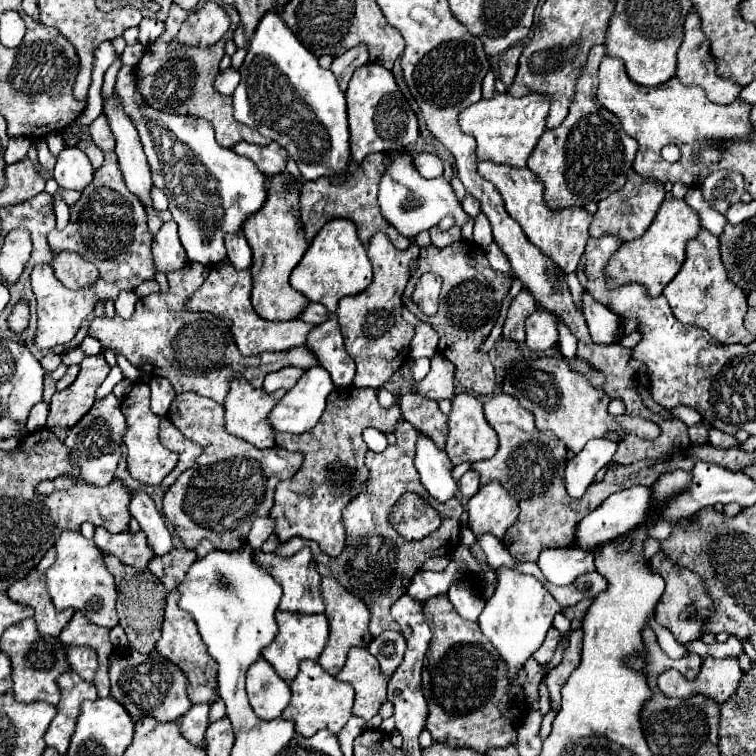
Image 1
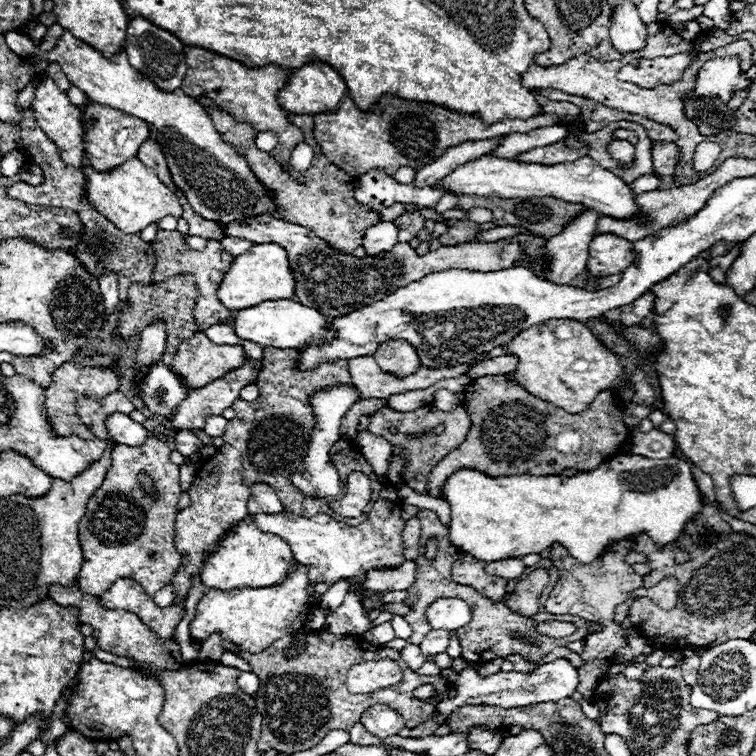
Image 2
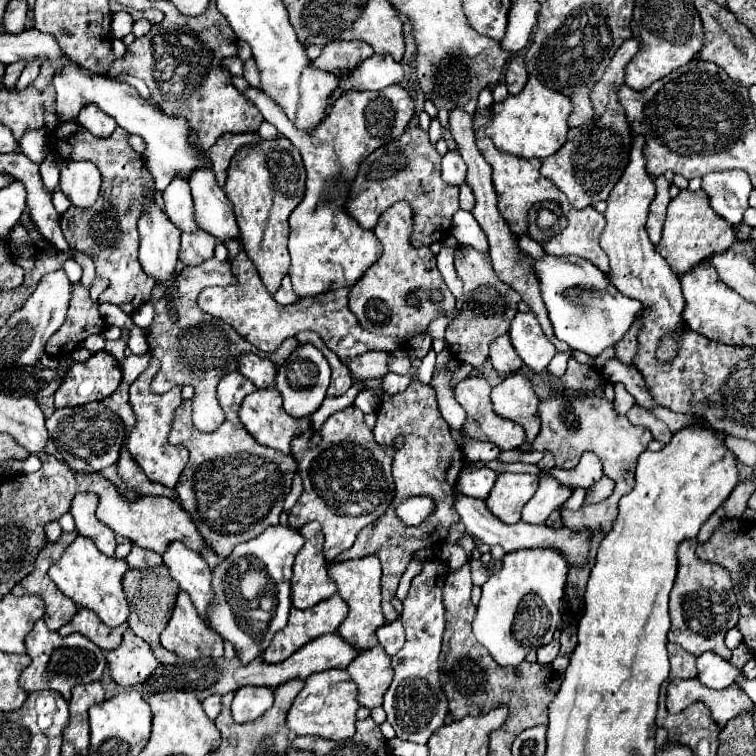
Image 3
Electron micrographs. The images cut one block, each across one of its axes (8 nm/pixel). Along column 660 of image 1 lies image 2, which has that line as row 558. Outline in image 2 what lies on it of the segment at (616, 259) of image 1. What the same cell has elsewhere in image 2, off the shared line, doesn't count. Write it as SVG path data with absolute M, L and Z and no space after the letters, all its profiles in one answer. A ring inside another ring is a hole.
M248 514L238 526L234 526L222 540L216 552L212 552L202 566L202 582L208 588L216 590L234 590L234 588L244 588L244 586L272 586L276 582L282 582L290 568L294 566L292 552L288 544L278 538L276 534L262 532L252 514Z

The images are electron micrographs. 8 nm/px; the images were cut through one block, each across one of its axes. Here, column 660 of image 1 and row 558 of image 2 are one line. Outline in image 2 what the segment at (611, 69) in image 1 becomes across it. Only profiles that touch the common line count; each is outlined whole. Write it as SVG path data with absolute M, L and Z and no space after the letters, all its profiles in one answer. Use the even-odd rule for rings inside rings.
M150 436L138 448L116 444L112 450L112 468L104 484L100 484L88 500L86 512L78 524L78 540L84 552L84 564L78 574L80 588L92 592L92 596L102 596L118 578L138 580L150 596L164 588L182 562L182 554L174 544L176 504L180 494L178 466L170 462L170 448L164 440ZM140 472L152 478L156 500L144 496L138 482ZM150 552L156 552L156 560L150 560Z

